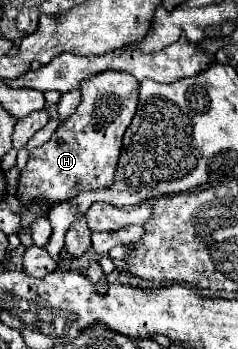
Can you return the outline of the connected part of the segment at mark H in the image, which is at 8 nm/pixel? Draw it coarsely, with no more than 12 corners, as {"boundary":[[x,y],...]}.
{"boundary":[[138,81],[80,85],[82,103],[20,171],[20,205],[114,185]]}

